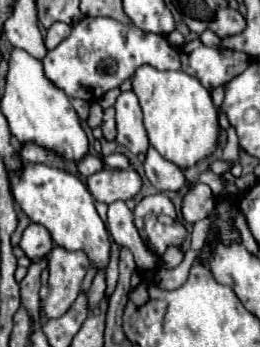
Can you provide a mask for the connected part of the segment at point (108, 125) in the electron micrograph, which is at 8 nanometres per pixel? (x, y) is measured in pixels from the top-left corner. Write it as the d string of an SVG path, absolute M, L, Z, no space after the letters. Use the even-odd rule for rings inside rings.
M113 107L105 109L101 129L103 129L103 135L105 135L105 139L107 139L107 141L113 141L113 139L115 139L117 129L115 129L115 109L113 109Z

